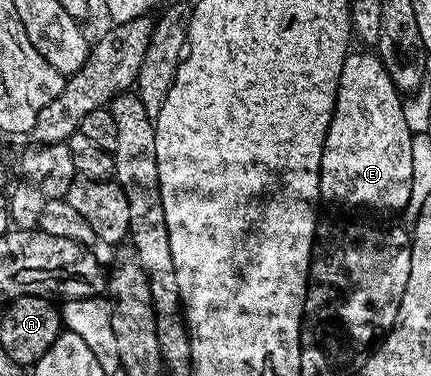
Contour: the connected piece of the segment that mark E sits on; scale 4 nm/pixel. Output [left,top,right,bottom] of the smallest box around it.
[319,54,413,212]

